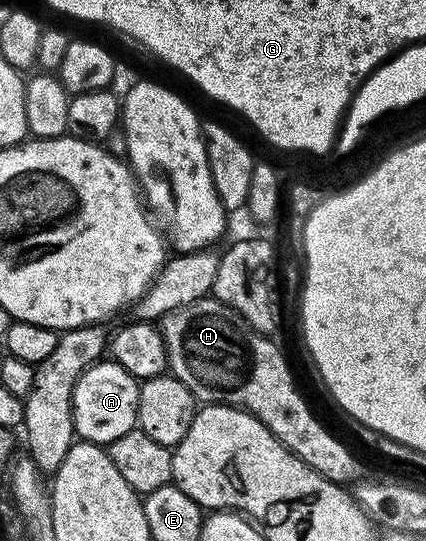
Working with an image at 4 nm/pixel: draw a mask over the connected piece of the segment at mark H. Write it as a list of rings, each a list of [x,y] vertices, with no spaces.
[[[204,298],[193,302],[189,306],[184,308],[178,308],[169,313],[169,315],[164,316],[161,321],[161,331],[163,334],[163,341],[167,347],[167,367],[169,369],[170,375],[176,376],[182,382],[187,389],[195,395],[196,401],[202,402],[204,405],[209,404],[228,404],[231,408],[239,408],[243,412],[249,413],[250,416],[255,416],[264,426],[275,435],[276,438],[280,440],[284,446],[287,447],[291,453],[297,458],[301,458],[305,461],[307,465],[313,470],[317,470],[317,474],[321,474],[326,480],[331,480],[335,484],[342,484],[344,486],[354,485],[356,482],[364,479],[365,472],[363,472],[363,464],[318,420],[317,417],[311,413],[311,408],[309,405],[303,401],[303,396],[299,393],[299,388],[295,385],[295,380],[291,377],[291,368],[287,365],[287,360],[283,357],[283,352],[274,344],[274,339],[268,338],[262,332],[254,332],[249,325],[243,323],[242,320],[236,316],[235,311],[229,306],[225,306],[219,300],[214,298]]]

